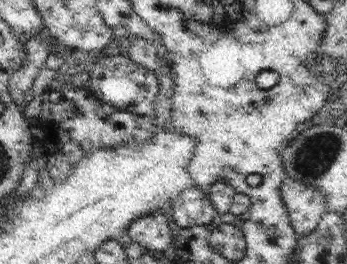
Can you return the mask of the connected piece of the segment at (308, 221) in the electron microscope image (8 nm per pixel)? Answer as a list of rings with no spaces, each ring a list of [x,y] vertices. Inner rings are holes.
[[[287,176],[281,185],[281,198],[298,237],[311,233],[319,225],[326,206],[325,194],[318,187]]]

